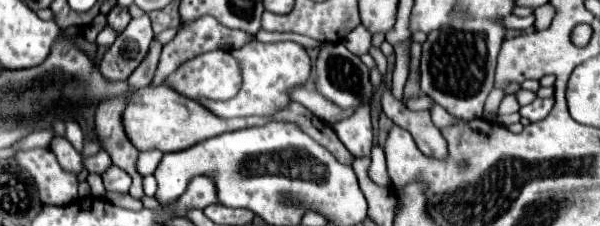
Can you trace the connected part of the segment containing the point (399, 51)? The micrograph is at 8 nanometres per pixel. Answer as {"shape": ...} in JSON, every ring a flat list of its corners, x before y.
{"shape":[[410,41,394,47,396,69,394,69,394,75,392,75,391,91,398,101,402,101,402,97,404,97,404,85,406,85,406,79,408,79,408,49,410,49]]}

